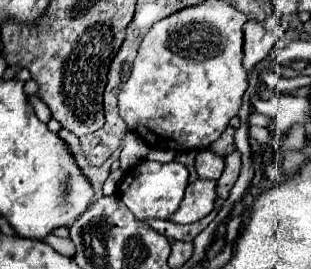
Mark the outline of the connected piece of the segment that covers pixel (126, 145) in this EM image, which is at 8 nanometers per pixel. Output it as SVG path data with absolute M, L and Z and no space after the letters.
M126 132L124 138L122 138L122 152L120 152L122 170L130 170L136 164L140 164L146 158L148 152L150 152L150 148L148 148L148 144L144 144L140 140L140 136L136 136L132 132Z

